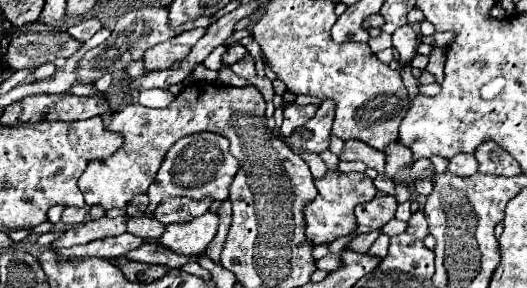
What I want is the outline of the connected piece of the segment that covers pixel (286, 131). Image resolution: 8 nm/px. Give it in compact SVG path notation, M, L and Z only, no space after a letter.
M286 103L284 105L284 123L280 127L282 135L288 137L294 129L298 129L300 125L304 125L314 113L316 113L316 105L296 105L296 103Z

